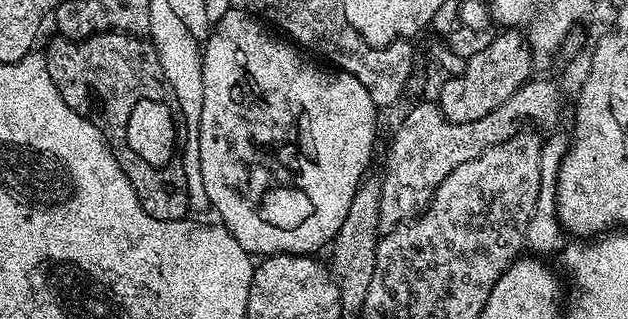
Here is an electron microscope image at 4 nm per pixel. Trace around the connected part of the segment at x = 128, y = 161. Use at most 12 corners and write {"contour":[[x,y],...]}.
{"contour":[[121,31],[54,37],[48,77],[102,132],[144,213],[192,208],[180,165],[126,140],[168,91],[154,44]]}

